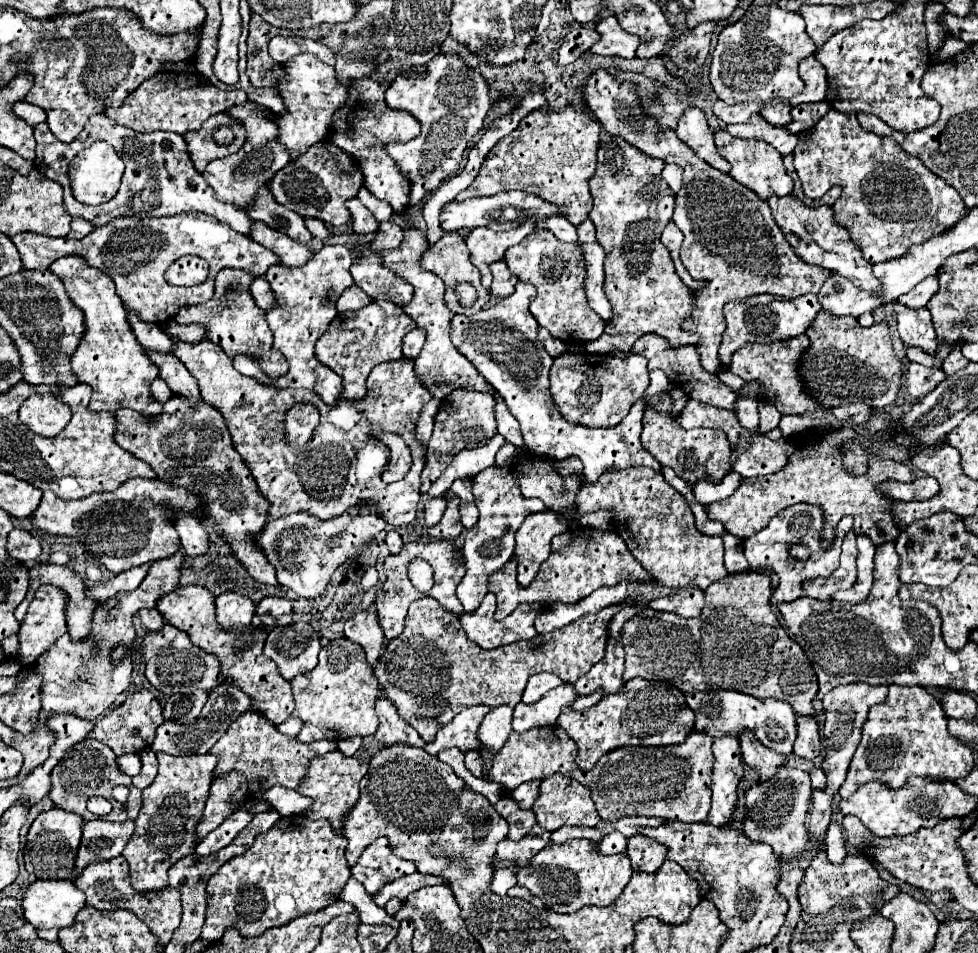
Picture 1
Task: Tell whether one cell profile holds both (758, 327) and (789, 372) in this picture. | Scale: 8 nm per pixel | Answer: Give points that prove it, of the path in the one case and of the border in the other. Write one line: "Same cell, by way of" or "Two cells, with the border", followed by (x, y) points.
Two cells, with the border (727, 367), (731, 363), (733, 353), (737, 352), (737, 349), (743, 348), (746, 344), (772, 345), (777, 341), (791, 340), (793, 337), (805, 334)

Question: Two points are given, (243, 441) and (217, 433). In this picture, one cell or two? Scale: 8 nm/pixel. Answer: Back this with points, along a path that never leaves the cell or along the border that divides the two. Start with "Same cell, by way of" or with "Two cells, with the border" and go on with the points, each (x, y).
Two cells, with the border (212, 408), (221, 412), (221, 417), (228, 427), (232, 444), (250, 469), (260, 493)

